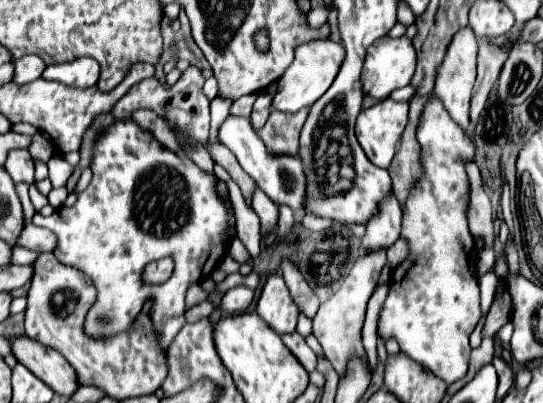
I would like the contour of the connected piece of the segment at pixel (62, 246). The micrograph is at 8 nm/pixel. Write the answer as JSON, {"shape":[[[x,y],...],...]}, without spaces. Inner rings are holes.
{"shape":[[[118,120],[118,122],[114,122],[112,126],[104,128],[104,132],[100,132],[100,134],[96,136],[96,140],[94,140],[94,156],[92,156],[90,168],[92,168],[92,182],[88,184],[88,188],[86,188],[84,192],[78,194],[78,200],[76,200],[74,206],[70,206],[70,208],[62,206],[62,208],[58,208],[52,216],[48,216],[48,218],[40,216],[40,212],[34,212],[32,224],[44,226],[44,228],[52,230],[52,232],[58,236],[58,248],[54,250],[54,256],[56,256],[62,264],[80,270],[82,274],[86,274],[86,276],[92,280],[92,284],[94,284],[94,288],[96,288],[96,302],[90,306],[90,310],[88,310],[88,314],[86,314],[86,320],[84,320],[84,332],[86,332],[90,338],[110,338],[110,336],[116,336],[116,334],[120,334],[120,332],[128,332],[128,330],[134,326],[136,318],[140,316],[140,312],[142,312],[146,300],[152,300],[152,306],[150,306],[150,322],[152,322],[156,340],[158,340],[158,346],[160,346],[162,350],[166,350],[168,344],[172,342],[172,338],[174,338],[174,336],[178,334],[178,330],[184,326],[184,294],[186,294],[186,288],[190,286],[190,282],[200,282],[202,278],[206,278],[206,276],[212,272],[212,270],[208,268],[208,266],[210,266],[210,264],[208,264],[208,258],[212,256],[212,252],[218,252],[218,250],[220,250],[220,256],[224,254],[224,248],[226,248],[226,226],[228,226],[228,224],[234,224],[234,216],[228,216],[228,206],[216,196],[216,192],[214,192],[214,178],[212,178],[212,176],[208,176],[206,172],[202,172],[192,160],[188,160],[188,164],[186,164],[184,158],[176,156],[176,154],[170,152],[166,146],[158,144],[156,138],[152,138],[152,134],[140,130],[132,120]],[[164,256],[172,256],[172,258],[174,258],[174,272],[172,272],[172,276],[170,276],[166,282],[162,282],[162,284],[148,284],[148,282],[144,282],[142,272],[144,272],[146,264],[150,264],[150,262],[154,262],[154,260],[160,260],[160,258],[164,258]]]}

